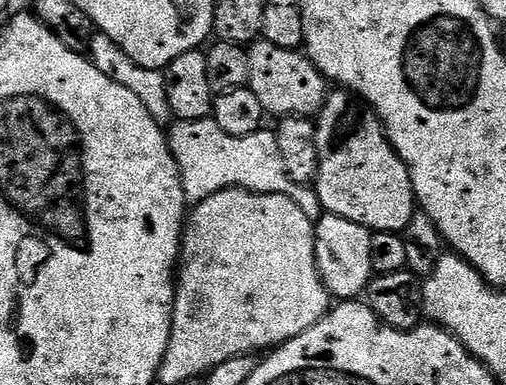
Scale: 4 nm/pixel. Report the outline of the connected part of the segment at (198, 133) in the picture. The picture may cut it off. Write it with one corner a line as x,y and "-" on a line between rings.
214,117
201,120
176,120
166,131
167,143
181,172
183,191
188,203
203,202
222,190
252,190
258,194
288,194
313,220
323,217
321,200
310,185
297,184
285,168
277,136
264,128
249,136
229,136
221,132

